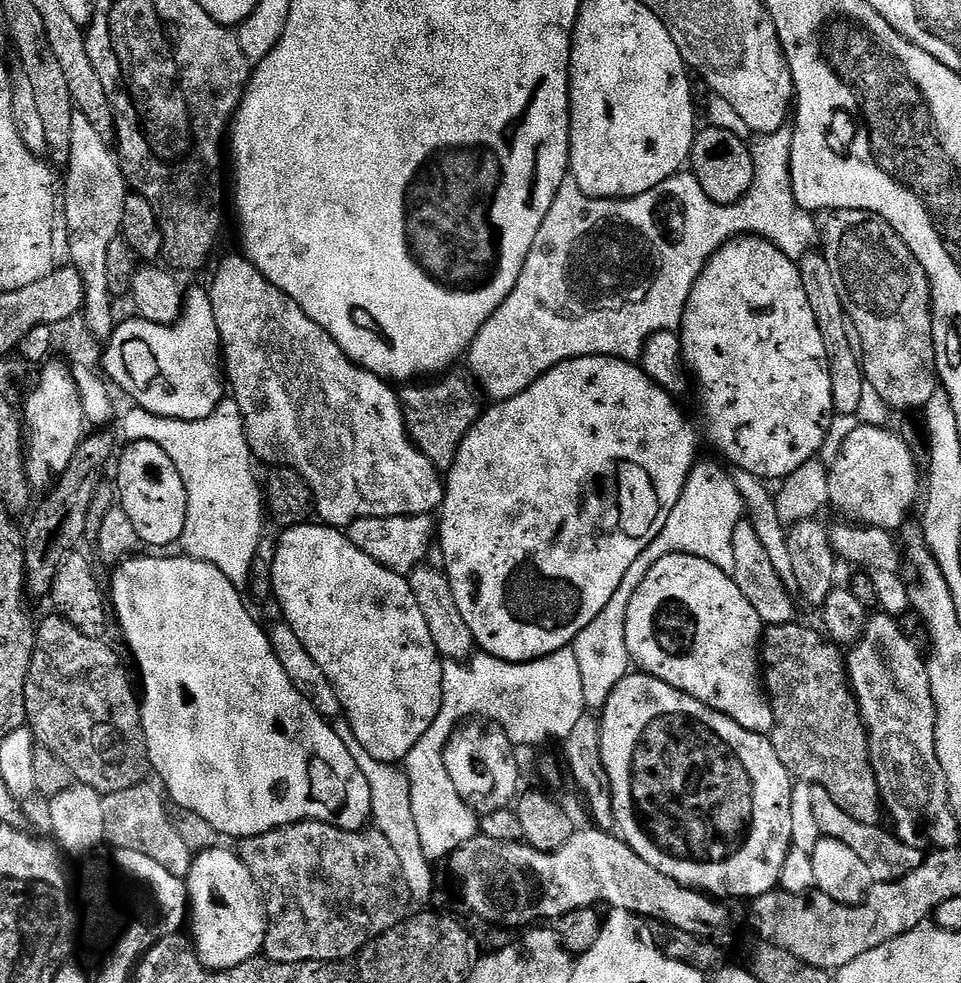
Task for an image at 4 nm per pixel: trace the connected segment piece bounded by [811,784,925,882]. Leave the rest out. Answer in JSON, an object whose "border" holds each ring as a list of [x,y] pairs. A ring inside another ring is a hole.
{"border":[[[821,784],[812,785],[811,790],[814,815],[823,835],[836,838],[851,846],[871,866],[879,881],[900,879],[905,874],[913,872],[924,861],[925,853],[921,849],[906,845],[891,831],[884,832],[883,827],[879,825],[860,823],[845,811],[843,814],[836,812],[836,801],[829,796],[828,791]]]}

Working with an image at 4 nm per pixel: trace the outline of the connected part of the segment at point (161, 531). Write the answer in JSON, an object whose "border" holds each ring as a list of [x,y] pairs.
{"border":[[[133,439],[133,444],[125,450],[115,461],[116,464],[116,488],[120,491],[120,499],[118,504],[124,508],[126,515],[133,523],[139,543],[141,545],[149,544],[149,549],[164,550],[167,544],[175,545],[180,539],[180,535],[184,533],[186,524],[186,490],[182,478],[178,474],[178,470],[174,466],[174,462],[170,462],[170,458],[166,454],[166,450],[162,450],[161,446],[155,445],[154,442]]]}

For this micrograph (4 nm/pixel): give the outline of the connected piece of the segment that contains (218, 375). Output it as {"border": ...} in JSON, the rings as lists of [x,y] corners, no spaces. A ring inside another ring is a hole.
{"border":[[[187,289],[184,306],[175,324],[155,324],[149,320],[132,318],[125,324],[117,323],[112,335],[103,345],[103,373],[115,387],[120,387],[143,411],[166,419],[198,420],[204,419],[219,406],[226,396],[226,380],[222,375],[222,349],[218,322],[214,322],[214,306],[209,289]],[[144,348],[152,355],[160,372],[144,372]]]}

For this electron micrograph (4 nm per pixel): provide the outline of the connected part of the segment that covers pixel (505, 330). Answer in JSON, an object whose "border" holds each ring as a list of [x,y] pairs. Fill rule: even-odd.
{"border":[[[782,127],[777,132],[761,135],[757,140],[760,141],[754,144],[756,162],[754,182],[750,186],[746,202],[738,204],[715,204],[706,194],[706,190],[702,190],[702,186],[695,176],[691,174],[677,174],[666,182],[654,186],[654,190],[646,190],[646,194],[638,194],[622,200],[593,200],[592,197],[584,194],[584,191],[576,185],[575,180],[565,178],[550,206],[550,210],[546,214],[546,218],[542,222],[542,226],[538,230],[538,234],[534,238],[532,249],[526,258],[526,266],[522,270],[514,290],[506,298],[504,305],[484,323],[482,330],[476,336],[475,342],[472,343],[472,347],[467,353],[466,360],[472,363],[473,373],[471,372],[471,375],[478,381],[479,387],[483,389],[486,396],[486,391],[488,391],[489,401],[499,402],[514,398],[518,394],[522,394],[522,390],[529,388],[538,378],[542,378],[542,374],[546,374],[554,366],[579,356],[616,356],[620,360],[635,361],[641,355],[646,341],[655,332],[664,329],[679,329],[680,322],[684,318],[684,308],[688,305],[688,299],[692,293],[692,288],[696,285],[696,279],[700,276],[700,271],[703,270],[704,265],[708,263],[712,255],[728,240],[745,234],[759,234],[764,238],[775,238],[776,247],[781,248],[789,258],[797,262],[813,251],[815,244],[812,243],[815,240],[817,243],[818,240],[818,224],[816,228],[815,222],[812,221],[815,219],[796,204],[796,199],[792,196],[792,176],[787,169],[792,153],[791,131],[787,127]]]}

